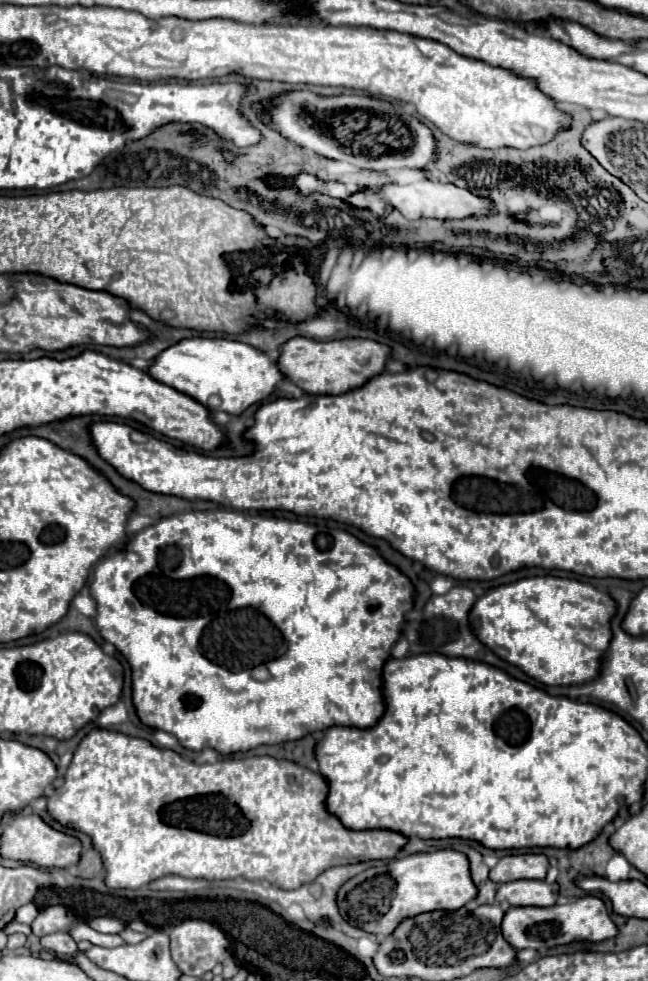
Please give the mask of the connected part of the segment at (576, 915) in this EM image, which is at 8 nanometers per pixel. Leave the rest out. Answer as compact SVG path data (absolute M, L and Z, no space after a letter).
M583 896L571 904L555 904L551 908L509 908L505 912L501 930L505 940L517 950L533 948L539 952L545 952L555 946L567 946L573 942L595 944L617 936L617 926L613 926L605 902L597 896Z

